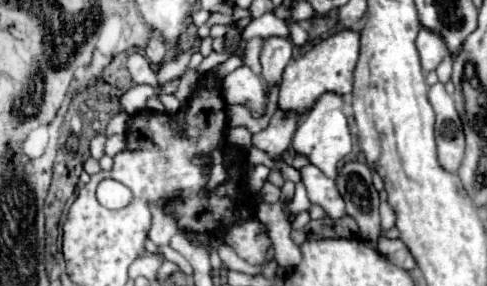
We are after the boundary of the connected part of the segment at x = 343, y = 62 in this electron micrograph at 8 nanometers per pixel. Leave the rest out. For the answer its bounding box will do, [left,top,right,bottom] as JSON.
[277,30,359,116]

